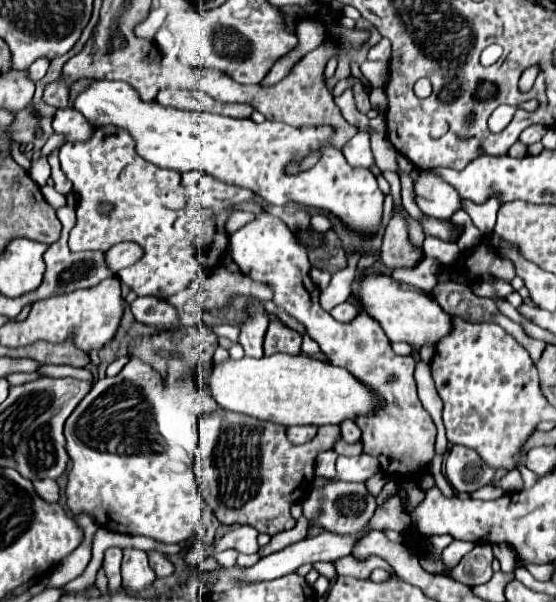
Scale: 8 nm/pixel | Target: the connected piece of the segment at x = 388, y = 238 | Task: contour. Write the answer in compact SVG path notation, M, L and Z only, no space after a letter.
M384 172L384 178L390 182L390 188L392 188L394 216L384 232L380 260L388 268L414 268L424 258L424 254L422 254L422 248L414 246L408 238L408 220L400 212L400 206L402 206L400 180L398 180L398 174L394 172Z

